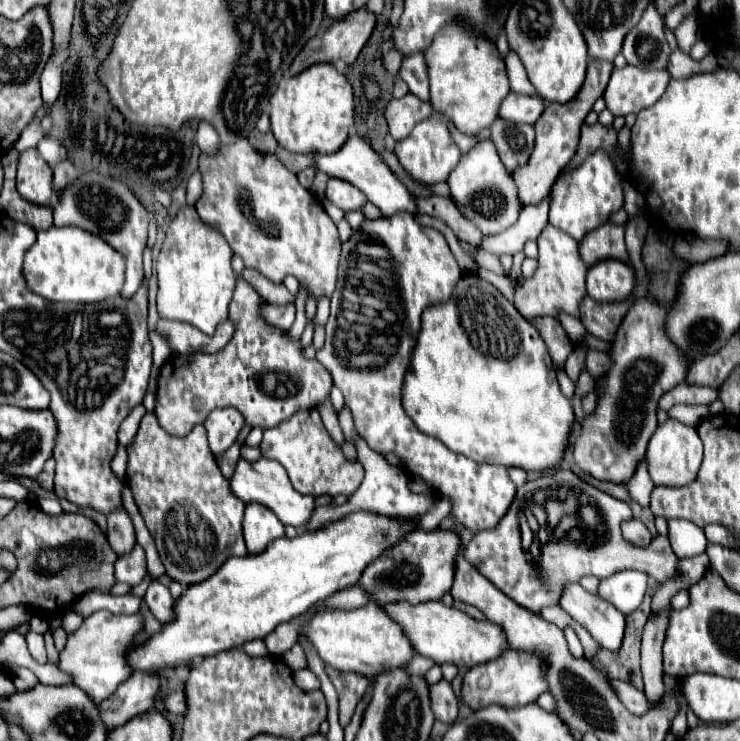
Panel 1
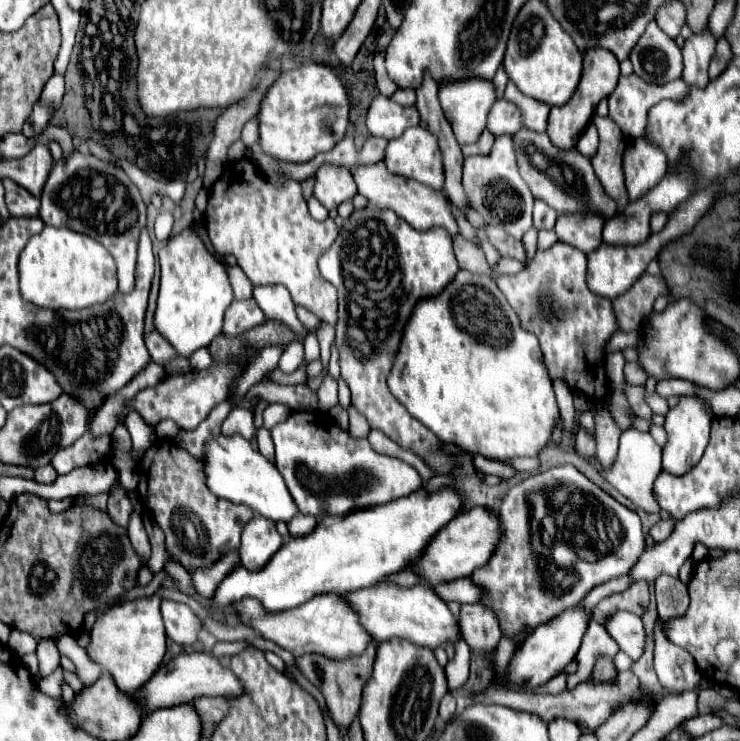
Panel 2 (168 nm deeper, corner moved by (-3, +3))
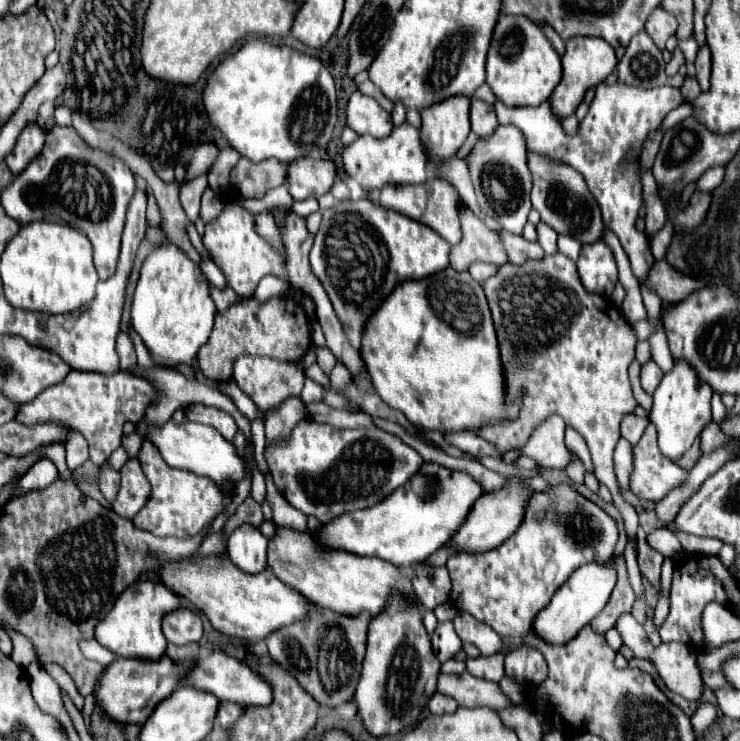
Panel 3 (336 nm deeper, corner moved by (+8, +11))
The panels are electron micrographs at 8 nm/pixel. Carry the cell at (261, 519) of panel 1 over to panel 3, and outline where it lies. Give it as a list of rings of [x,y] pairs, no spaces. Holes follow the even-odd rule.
[[[241,524],[229,536],[229,560],[243,572],[257,574],[267,564],[267,546],[269,538],[261,534],[261,530],[253,524]]]

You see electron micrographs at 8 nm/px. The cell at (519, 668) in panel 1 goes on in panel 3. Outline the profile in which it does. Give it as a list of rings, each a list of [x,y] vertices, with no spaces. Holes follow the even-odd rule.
[[[585,564],[579,570],[575,570],[569,580],[555,592],[551,598],[551,604],[545,606],[533,620],[533,632],[541,636],[543,640],[549,640],[551,644],[563,644],[565,640],[571,640],[577,636],[577,632],[587,626],[605,606],[609,600],[609,594],[617,582],[617,572],[611,564]]]

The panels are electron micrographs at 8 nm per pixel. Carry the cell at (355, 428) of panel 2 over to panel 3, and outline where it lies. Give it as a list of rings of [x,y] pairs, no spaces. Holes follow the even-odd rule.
[[[337,364],[329,376],[331,380],[331,386],[337,388],[343,396],[345,396],[345,388],[351,384],[351,376],[349,376],[349,370],[343,366],[343,364]]]

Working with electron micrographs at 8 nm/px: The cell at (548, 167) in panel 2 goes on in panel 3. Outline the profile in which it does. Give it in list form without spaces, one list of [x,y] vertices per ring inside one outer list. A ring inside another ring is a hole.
[[[529,150],[527,164],[533,180],[531,202],[533,208],[541,214],[541,220],[551,228],[555,228],[555,232],[571,234],[583,244],[591,244],[599,240],[603,232],[601,210],[597,208],[597,200],[593,200],[589,188],[585,188],[583,176],[575,168],[569,168],[569,164],[549,164],[545,156],[537,156],[533,150]]]

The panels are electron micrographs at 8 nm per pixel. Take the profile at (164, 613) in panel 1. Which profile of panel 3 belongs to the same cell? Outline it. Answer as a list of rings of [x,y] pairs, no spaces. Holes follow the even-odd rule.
[[[177,608],[173,612],[167,612],[163,616],[163,632],[167,642],[173,644],[187,644],[187,642],[197,642],[203,636],[203,624],[201,616],[191,612],[189,608]]]

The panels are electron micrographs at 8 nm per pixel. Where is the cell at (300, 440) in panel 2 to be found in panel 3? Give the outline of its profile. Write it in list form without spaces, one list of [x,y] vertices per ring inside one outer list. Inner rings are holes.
[[[303,418],[287,436],[265,448],[265,460],[277,490],[291,506],[315,516],[321,524],[343,512],[369,508],[405,484],[423,458],[397,436],[371,430],[341,430]]]

